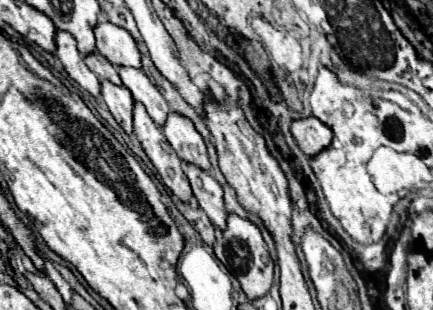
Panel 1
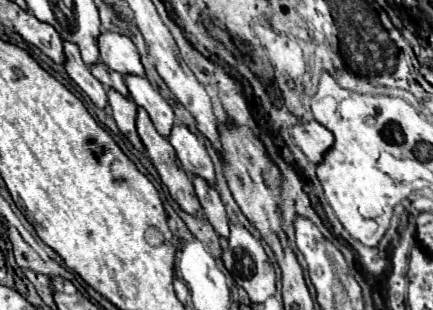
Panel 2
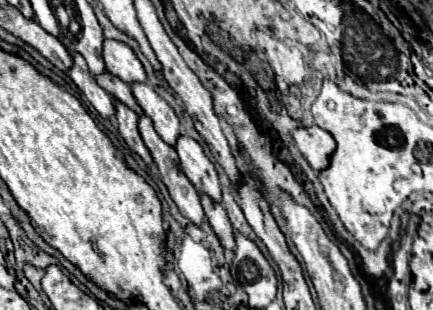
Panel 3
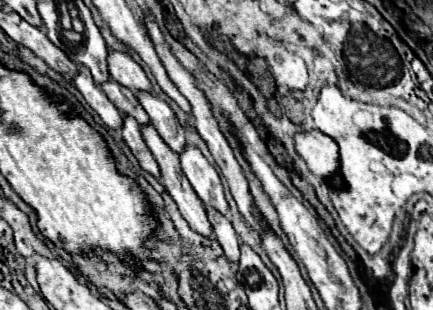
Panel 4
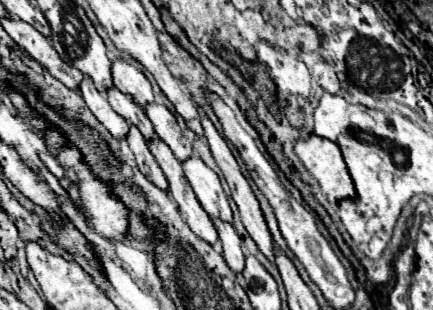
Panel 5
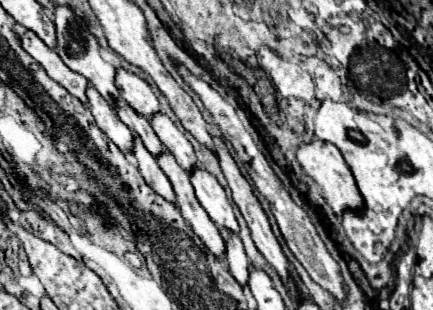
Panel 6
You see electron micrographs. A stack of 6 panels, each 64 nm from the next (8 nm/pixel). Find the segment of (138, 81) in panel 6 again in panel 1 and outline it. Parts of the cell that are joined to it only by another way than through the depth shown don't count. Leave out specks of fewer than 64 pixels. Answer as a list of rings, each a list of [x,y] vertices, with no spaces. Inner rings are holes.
[[[98,22],[94,28],[96,34],[96,50],[112,64],[112,66],[132,66],[142,68],[140,64],[140,52],[124,28],[118,28],[110,22]]]

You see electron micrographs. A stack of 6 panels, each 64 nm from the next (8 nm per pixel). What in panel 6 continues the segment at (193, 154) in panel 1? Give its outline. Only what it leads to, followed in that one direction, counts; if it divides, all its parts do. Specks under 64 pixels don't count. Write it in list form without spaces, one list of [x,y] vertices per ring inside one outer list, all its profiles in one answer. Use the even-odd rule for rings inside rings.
[[[196,168],[190,178],[192,178],[192,186],[196,190],[196,198],[202,204],[202,208],[208,212],[212,222],[218,228],[228,228],[230,232],[238,234],[240,226],[236,222],[232,204],[226,198],[226,192],[218,184],[218,180],[210,172],[206,172],[202,168]]]

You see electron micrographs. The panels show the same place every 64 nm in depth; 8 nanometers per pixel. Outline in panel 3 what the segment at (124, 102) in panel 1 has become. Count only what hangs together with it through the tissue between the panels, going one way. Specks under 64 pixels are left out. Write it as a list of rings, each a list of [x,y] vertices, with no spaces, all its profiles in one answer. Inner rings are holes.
[[[116,102],[116,120],[118,120],[118,132],[120,136],[124,138],[124,142],[130,146],[130,150],[134,150],[142,160],[144,164],[150,168],[154,162],[152,162],[152,156],[148,152],[148,148],[144,146],[142,138],[140,138],[140,132],[138,132],[138,116],[126,108],[124,104]]]

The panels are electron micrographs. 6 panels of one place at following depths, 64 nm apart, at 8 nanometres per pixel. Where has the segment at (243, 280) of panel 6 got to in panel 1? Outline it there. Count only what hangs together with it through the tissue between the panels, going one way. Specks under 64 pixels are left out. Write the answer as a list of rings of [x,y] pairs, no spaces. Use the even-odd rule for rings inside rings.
[[[184,164],[184,174],[188,176],[190,180],[190,186],[194,190],[194,196],[200,204],[200,208],[208,214],[210,222],[224,230],[224,224],[226,224],[226,210],[224,210],[224,198],[222,198],[222,186],[208,174],[208,172],[202,172],[200,168],[192,166],[192,164]]]

